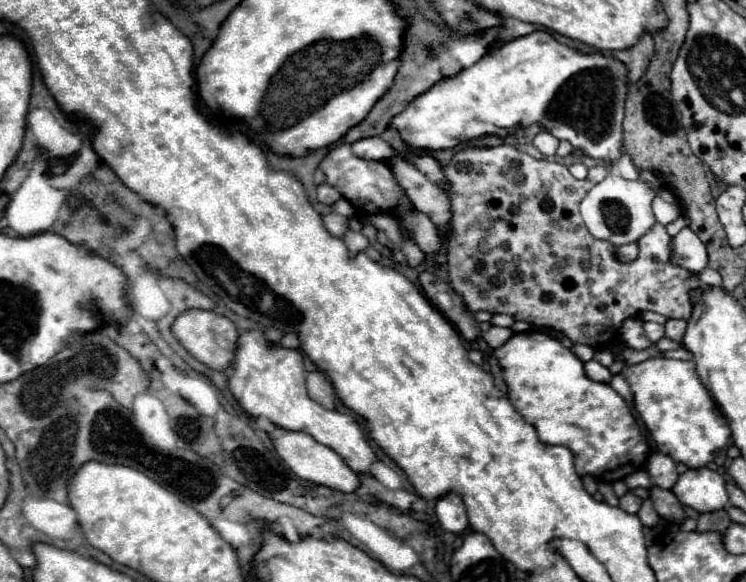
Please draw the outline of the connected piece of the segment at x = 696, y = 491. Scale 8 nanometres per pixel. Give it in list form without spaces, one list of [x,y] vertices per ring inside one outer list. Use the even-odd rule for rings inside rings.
[[[709,467],[687,469],[683,475],[679,475],[679,481],[671,491],[685,507],[691,507],[699,513],[719,511],[729,501],[725,479],[721,473]]]

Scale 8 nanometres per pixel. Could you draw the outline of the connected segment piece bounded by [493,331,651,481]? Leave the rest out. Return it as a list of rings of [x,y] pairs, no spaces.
[[[527,331],[527,333],[515,333],[505,345],[495,349],[493,353],[503,369],[507,395],[515,405],[515,409],[525,417],[527,423],[531,423],[537,429],[539,439],[543,443],[565,445],[571,449],[571,453],[575,455],[575,469],[579,477],[591,475],[599,481],[615,481],[615,479],[621,481],[645,465],[651,449],[639,425],[635,423],[635,417],[631,415],[627,401],[609,383],[599,383],[589,379],[585,375],[583,361],[579,361],[579,357],[571,349],[563,347],[557,339],[545,333]]]

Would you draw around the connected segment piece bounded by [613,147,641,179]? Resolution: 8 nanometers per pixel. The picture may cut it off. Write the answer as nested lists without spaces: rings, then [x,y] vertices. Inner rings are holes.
[[[621,147],[621,157],[613,163],[613,169],[615,169],[615,173],[619,173],[625,179],[639,179],[641,177],[641,171],[633,163],[633,159],[627,155],[625,147]]]

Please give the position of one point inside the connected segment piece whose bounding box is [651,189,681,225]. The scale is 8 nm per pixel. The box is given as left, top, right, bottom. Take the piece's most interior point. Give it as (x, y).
(665, 212)

